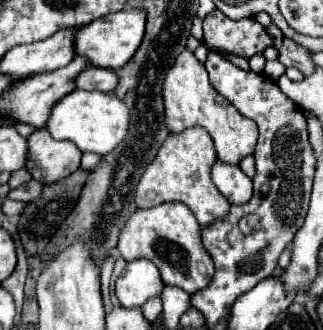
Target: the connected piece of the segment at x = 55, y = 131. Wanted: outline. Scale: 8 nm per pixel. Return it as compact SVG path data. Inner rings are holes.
M71 91L63 99L59 99L53 107L51 113L45 121L45 129L51 133L53 139L59 141L71 141L75 143L83 153L91 151L97 155L105 155L113 151L127 135L129 127L129 115L127 115L127 105L119 103L115 95L111 93L87 93L87 91Z

